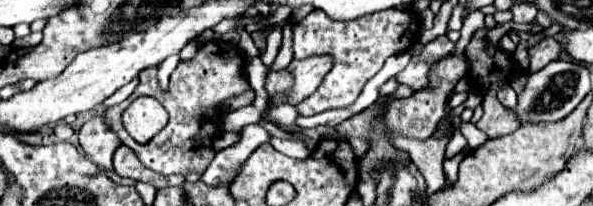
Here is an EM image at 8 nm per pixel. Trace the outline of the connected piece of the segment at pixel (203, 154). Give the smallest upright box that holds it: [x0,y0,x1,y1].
[103,42,253,176]

